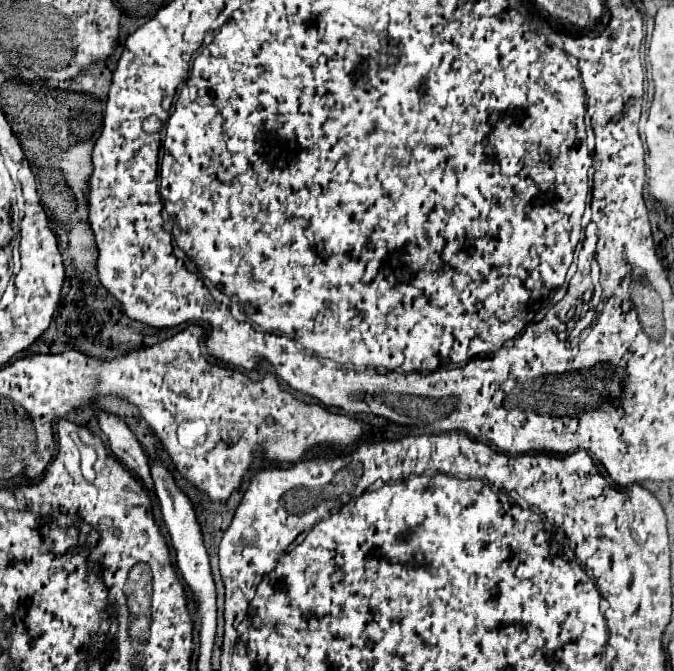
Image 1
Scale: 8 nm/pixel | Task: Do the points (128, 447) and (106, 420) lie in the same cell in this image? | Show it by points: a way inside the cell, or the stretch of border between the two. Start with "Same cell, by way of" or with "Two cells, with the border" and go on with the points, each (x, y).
Same cell, by way of (118, 433)

